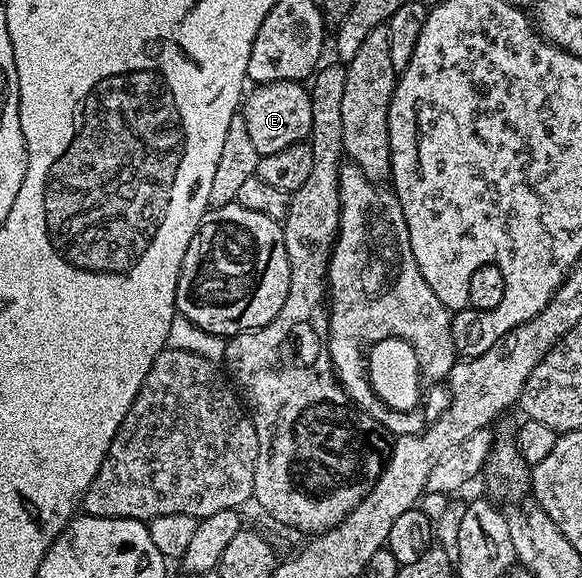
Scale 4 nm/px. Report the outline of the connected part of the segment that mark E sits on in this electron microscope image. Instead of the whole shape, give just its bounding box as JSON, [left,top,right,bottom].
[240,82,312,156]

